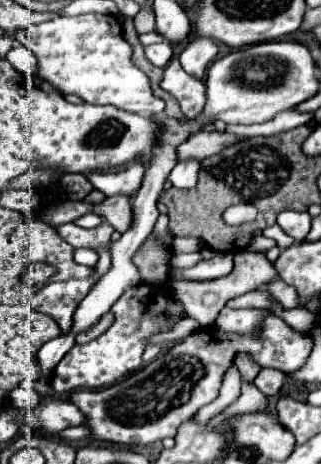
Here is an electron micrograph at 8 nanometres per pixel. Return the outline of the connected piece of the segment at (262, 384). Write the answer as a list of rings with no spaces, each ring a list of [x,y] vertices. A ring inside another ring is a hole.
[[[260,369],[258,377],[254,379],[254,385],[266,395],[266,397],[274,397],[276,393],[280,393],[282,385],[286,381],[286,375],[282,371],[274,371],[274,369]]]

